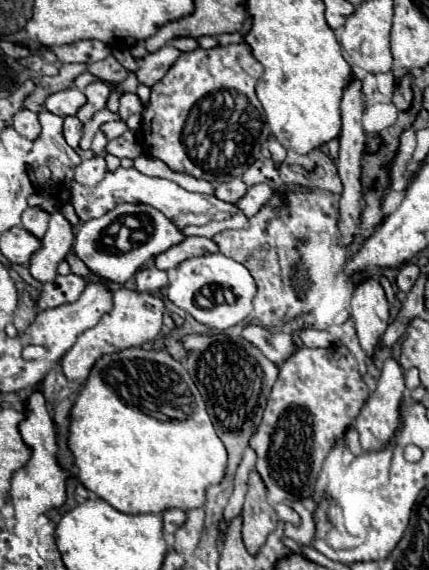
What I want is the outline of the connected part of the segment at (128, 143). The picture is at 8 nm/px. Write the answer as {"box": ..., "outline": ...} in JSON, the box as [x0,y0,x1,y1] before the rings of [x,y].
{"box":[105,130,143,160],"outline":[[[129,130],[125,134],[121,134],[119,138],[109,140],[109,144],[107,144],[105,150],[109,154],[117,156],[117,158],[131,158],[131,160],[135,160],[135,158],[139,158],[143,154],[141,144],[135,140],[133,132],[129,132]]]}

